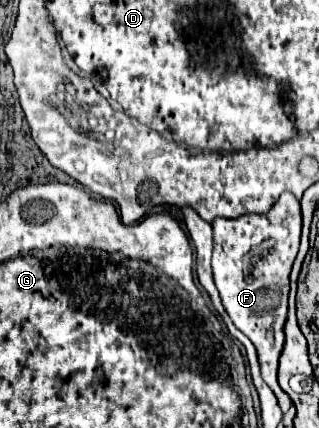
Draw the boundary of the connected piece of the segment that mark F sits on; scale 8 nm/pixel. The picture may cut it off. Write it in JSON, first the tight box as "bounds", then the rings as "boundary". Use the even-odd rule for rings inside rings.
{"bounds":[213,192,301,410],"boundary":[[[283,192],[267,214],[243,214],[239,218],[213,220],[213,276],[223,306],[233,324],[255,344],[261,376],[275,392],[279,408],[289,410],[291,398],[277,382],[277,360],[283,348],[283,324],[287,318],[289,272],[299,248],[301,208],[291,192]],[[271,240],[271,244],[265,244]],[[251,262],[251,278],[245,278],[245,266]]]}

